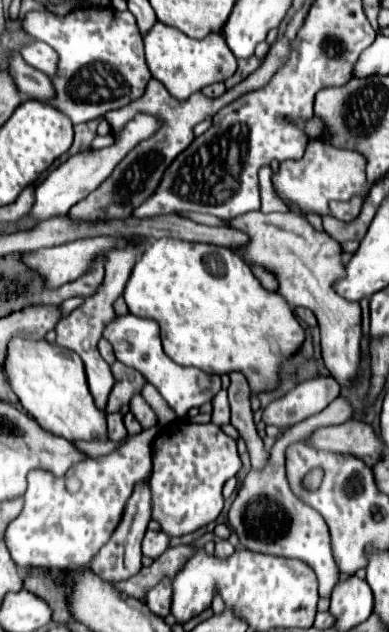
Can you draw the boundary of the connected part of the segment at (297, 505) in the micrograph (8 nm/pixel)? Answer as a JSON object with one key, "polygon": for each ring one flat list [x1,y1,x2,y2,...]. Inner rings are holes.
{"polygon":[[334,399,324,411,300,421,298,425,290,427,280,435,276,445,270,451,270,463,264,471,252,469,248,477,244,479,238,497,232,503,232,509,228,513,228,525,232,531,236,531,240,543,256,553,266,553,266,555,276,555,276,557,290,557,290,559,300,559,308,563,308,567,314,569,316,579,318,579,318,593,320,597,330,597,332,587,338,583,338,567,334,565,334,557,330,553,330,533,328,527,318,511,312,507,306,507,288,487,286,481,286,471,284,471,284,451,290,443,304,439,314,431,314,427,322,425,334,425,348,421,352,417,352,407,344,399]]}

